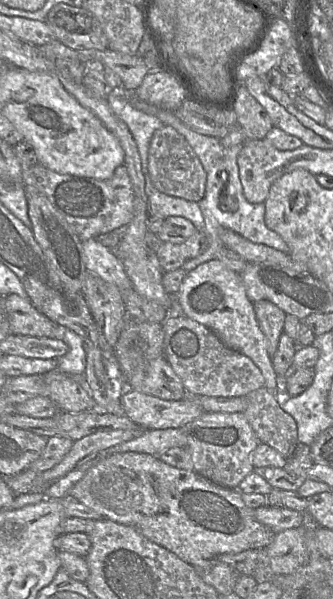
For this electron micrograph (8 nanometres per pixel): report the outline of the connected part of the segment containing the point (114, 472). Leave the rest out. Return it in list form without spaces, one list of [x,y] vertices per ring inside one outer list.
[[[120,452],[107,456],[93,465],[87,470],[85,475],[71,489],[69,496],[78,502],[83,503],[87,507],[94,510],[100,518],[109,519],[111,521],[129,525],[138,530],[143,536],[150,541],[173,552],[184,562],[192,565],[199,561],[207,561],[225,553],[239,553],[249,549],[266,548],[275,538],[276,533],[267,526],[260,523],[254,514],[254,509],[248,507],[238,489],[231,489],[215,484],[208,479],[202,477],[198,473],[172,467],[159,459],[159,455],[151,455],[140,452]]]

